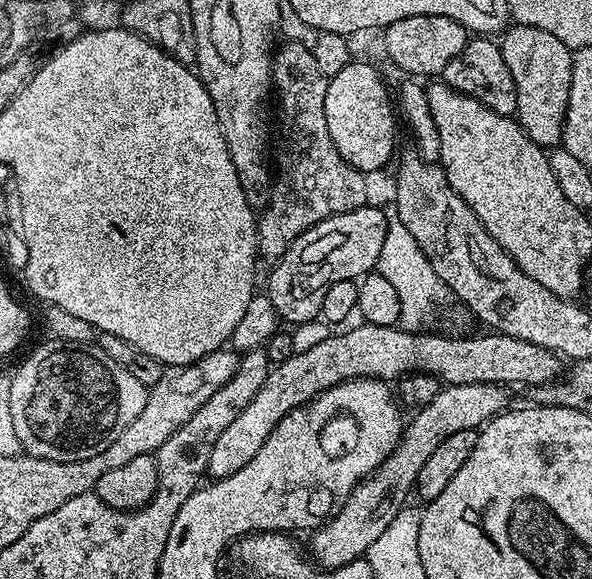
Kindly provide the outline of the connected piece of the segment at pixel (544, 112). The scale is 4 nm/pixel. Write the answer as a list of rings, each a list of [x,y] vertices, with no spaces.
[[[511,24],[501,34],[504,63],[512,71],[516,83],[516,120],[537,145],[558,147],[562,144],[562,128],[566,122],[568,95],[572,87],[574,54],[571,46],[560,43],[556,35],[540,31],[540,27]]]

